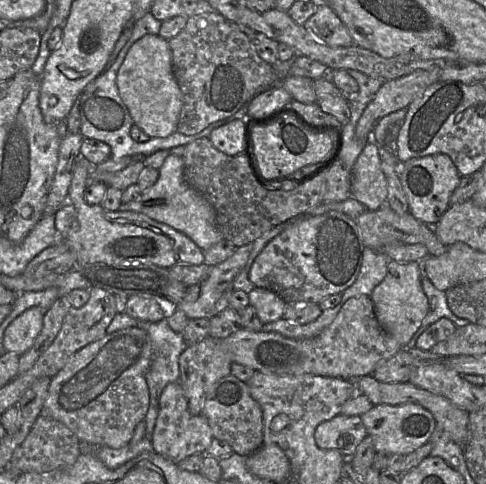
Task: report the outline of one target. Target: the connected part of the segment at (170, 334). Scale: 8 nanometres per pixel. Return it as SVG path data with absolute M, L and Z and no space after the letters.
M116 313L106 333L111 334L115 331L128 327L137 327L146 331L150 337L152 345L152 361L145 378L149 389L149 408L145 416L146 434L145 436L152 439L153 429L156 423L159 410L159 397L165 388L171 382L179 381L179 356L187 347L181 333L174 332L168 325L166 318L159 322L140 321L130 317L127 313Z

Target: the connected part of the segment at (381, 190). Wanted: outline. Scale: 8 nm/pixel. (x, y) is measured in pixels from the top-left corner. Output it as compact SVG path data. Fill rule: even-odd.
M367 142L351 171L351 197L368 211L377 211L387 202L387 181L381 169L378 146Z

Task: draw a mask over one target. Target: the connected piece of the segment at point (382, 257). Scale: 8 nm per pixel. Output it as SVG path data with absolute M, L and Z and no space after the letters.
M369 247L363 251L360 272L356 281L341 294L339 304L360 295L371 296L373 290L384 280L390 259L382 252Z

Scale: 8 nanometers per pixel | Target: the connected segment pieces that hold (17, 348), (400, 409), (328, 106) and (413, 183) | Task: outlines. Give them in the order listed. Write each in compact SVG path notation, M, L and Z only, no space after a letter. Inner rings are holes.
M33 307L15 318L4 333L4 349L22 355L33 345L43 326L43 317L48 309Z
M414 403L403 405L376 405L360 416L367 433L371 436L377 453L407 455L430 440L436 421L422 406Z
M323 77L314 80L316 104L325 113L334 116L342 125L350 119L350 109L347 99L333 84L330 78Z
M446 154L412 158L401 164L400 180L407 197L409 212L428 227L435 227L450 207L450 198L461 179L456 166Z

